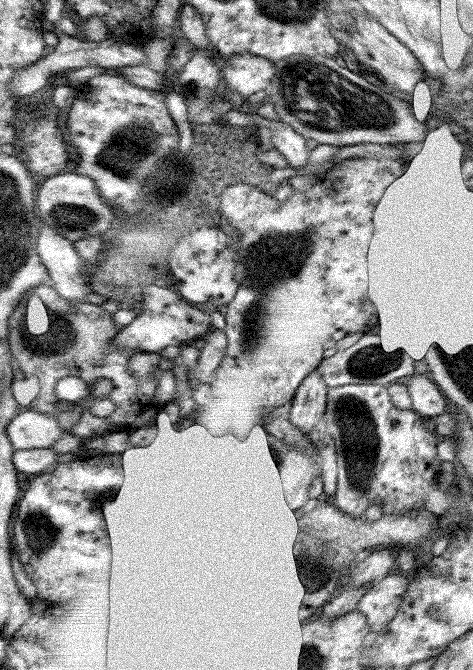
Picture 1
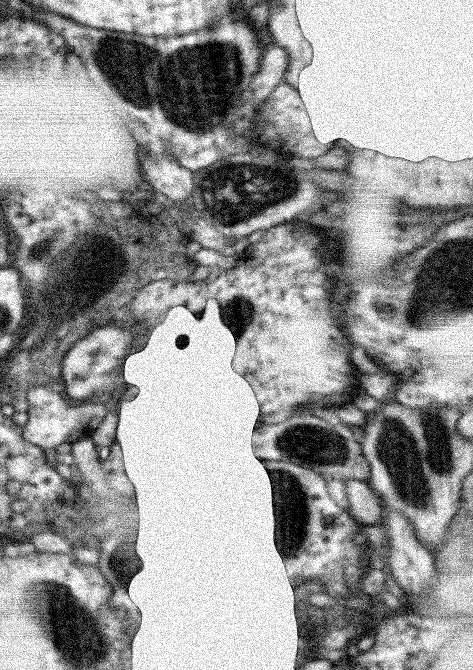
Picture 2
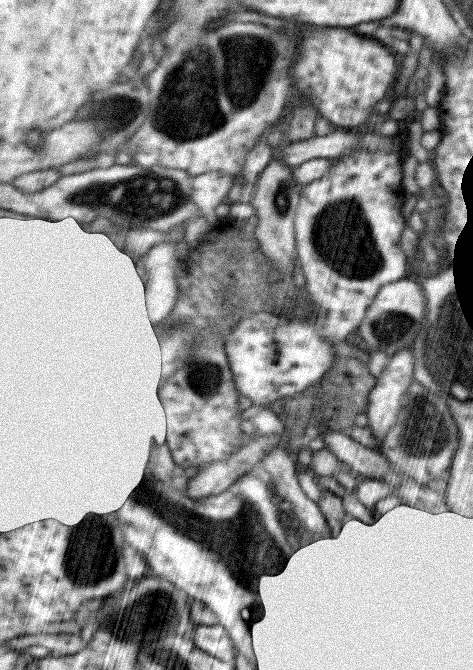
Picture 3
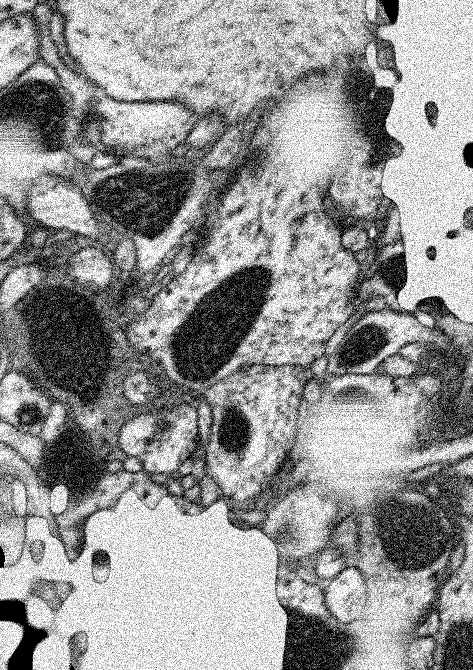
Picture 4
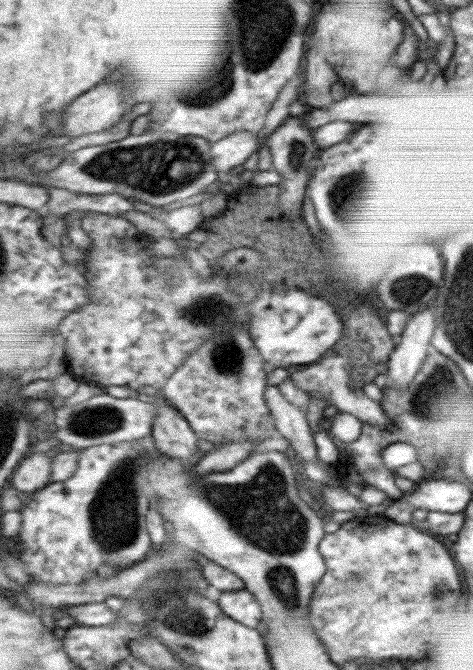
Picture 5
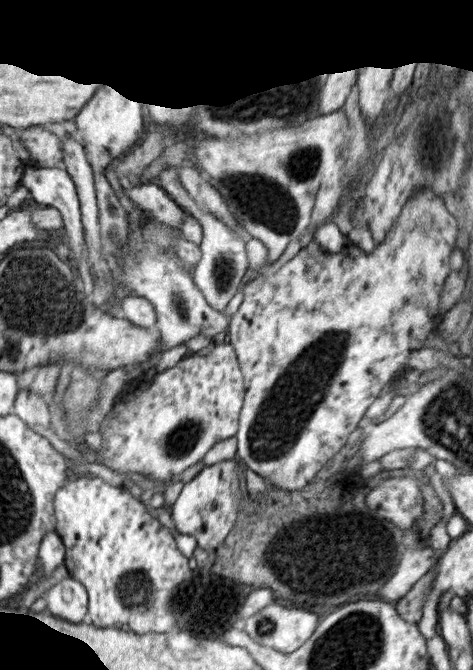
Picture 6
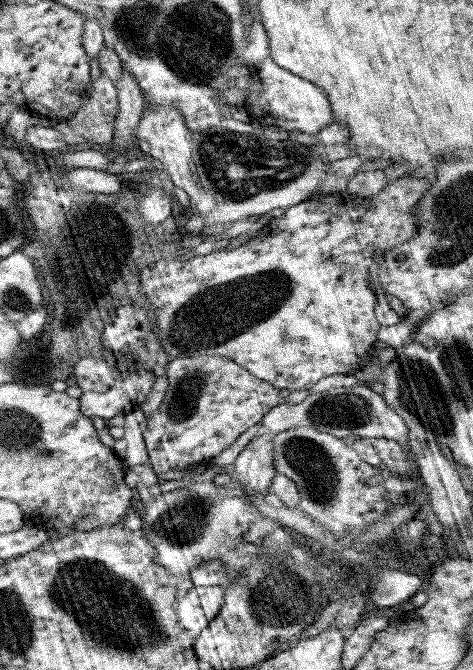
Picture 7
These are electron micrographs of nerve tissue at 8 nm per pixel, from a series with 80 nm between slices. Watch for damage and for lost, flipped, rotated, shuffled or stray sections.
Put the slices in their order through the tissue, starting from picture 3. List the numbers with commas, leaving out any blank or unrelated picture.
3, 5, 1, 2, 7, 4, 6

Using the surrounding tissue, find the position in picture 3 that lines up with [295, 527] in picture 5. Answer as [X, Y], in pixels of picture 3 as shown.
[275, 561]

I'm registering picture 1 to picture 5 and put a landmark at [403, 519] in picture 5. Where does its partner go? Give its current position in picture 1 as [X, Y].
[75, 455]

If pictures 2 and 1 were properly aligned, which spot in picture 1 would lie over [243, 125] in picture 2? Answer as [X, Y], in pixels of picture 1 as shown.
[322, 23]

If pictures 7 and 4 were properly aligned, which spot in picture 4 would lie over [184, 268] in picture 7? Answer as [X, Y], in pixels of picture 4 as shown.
[157, 308]

